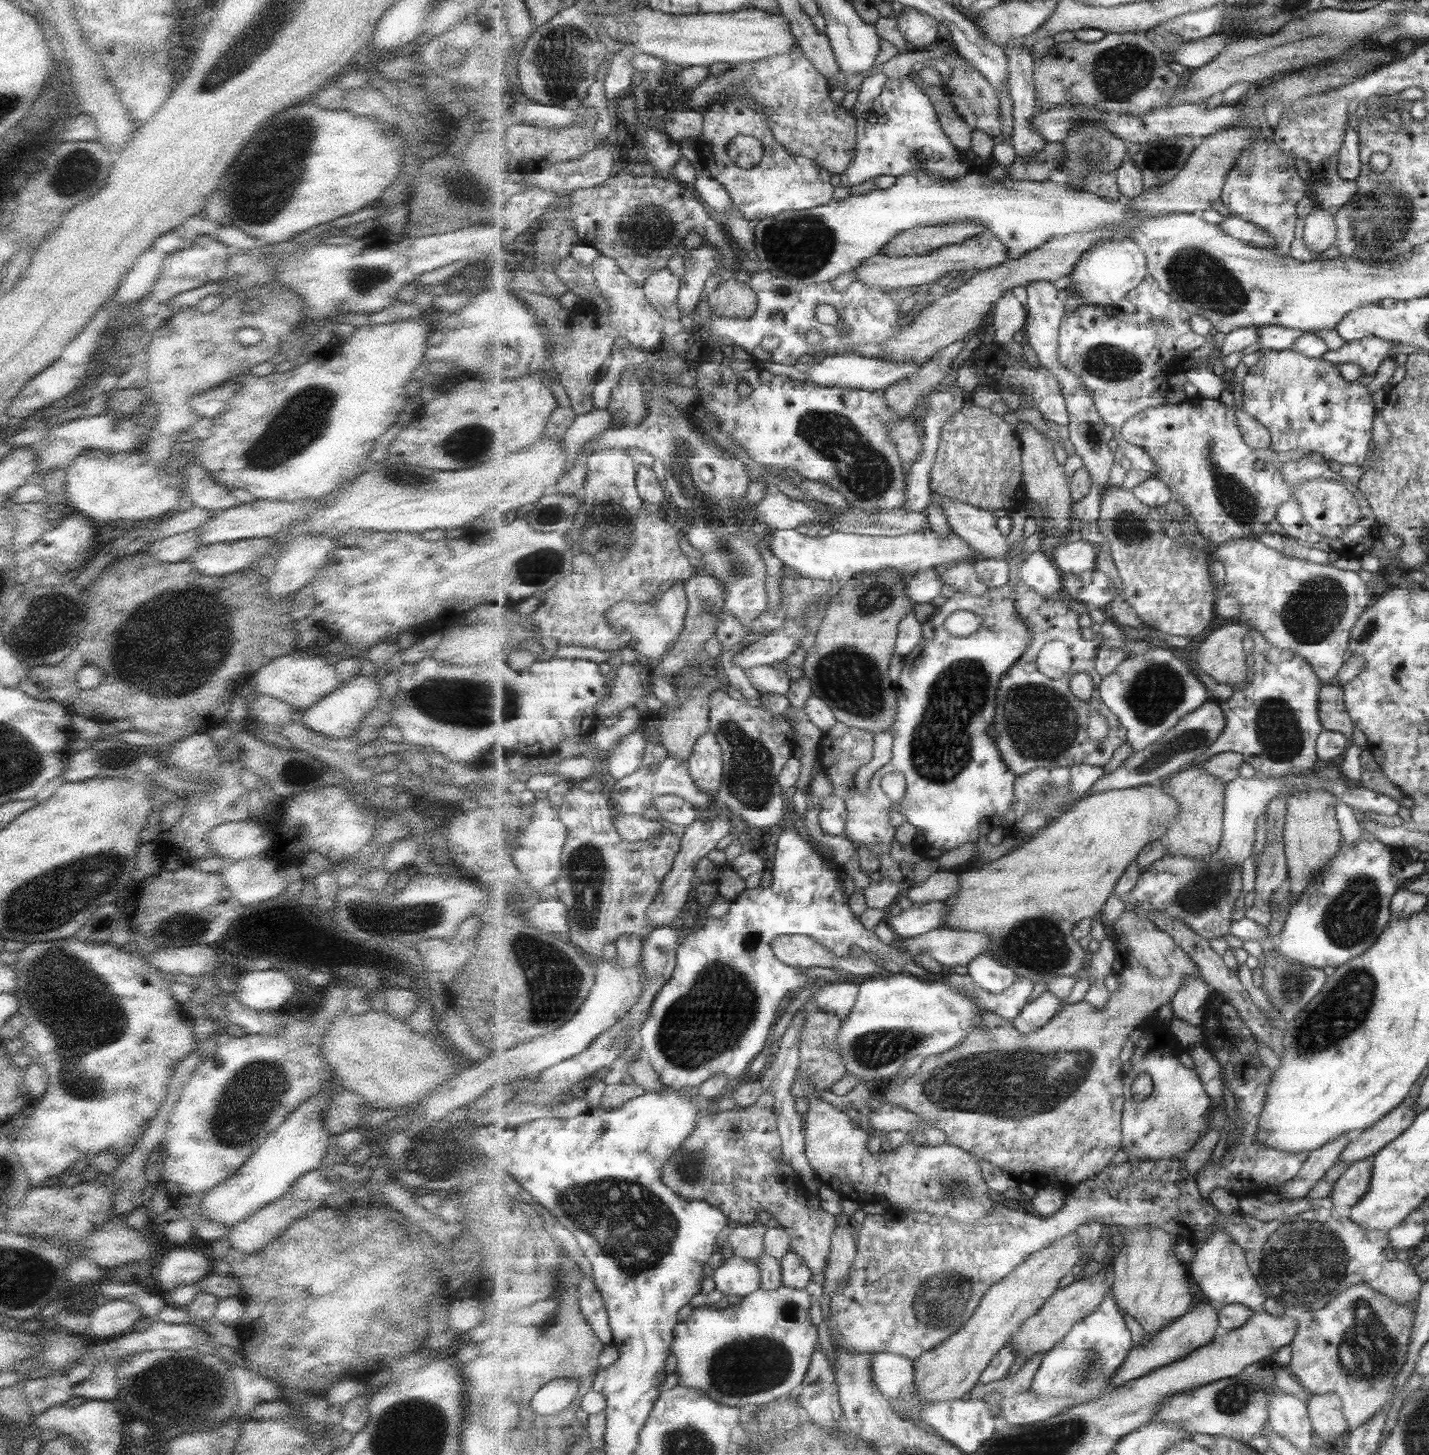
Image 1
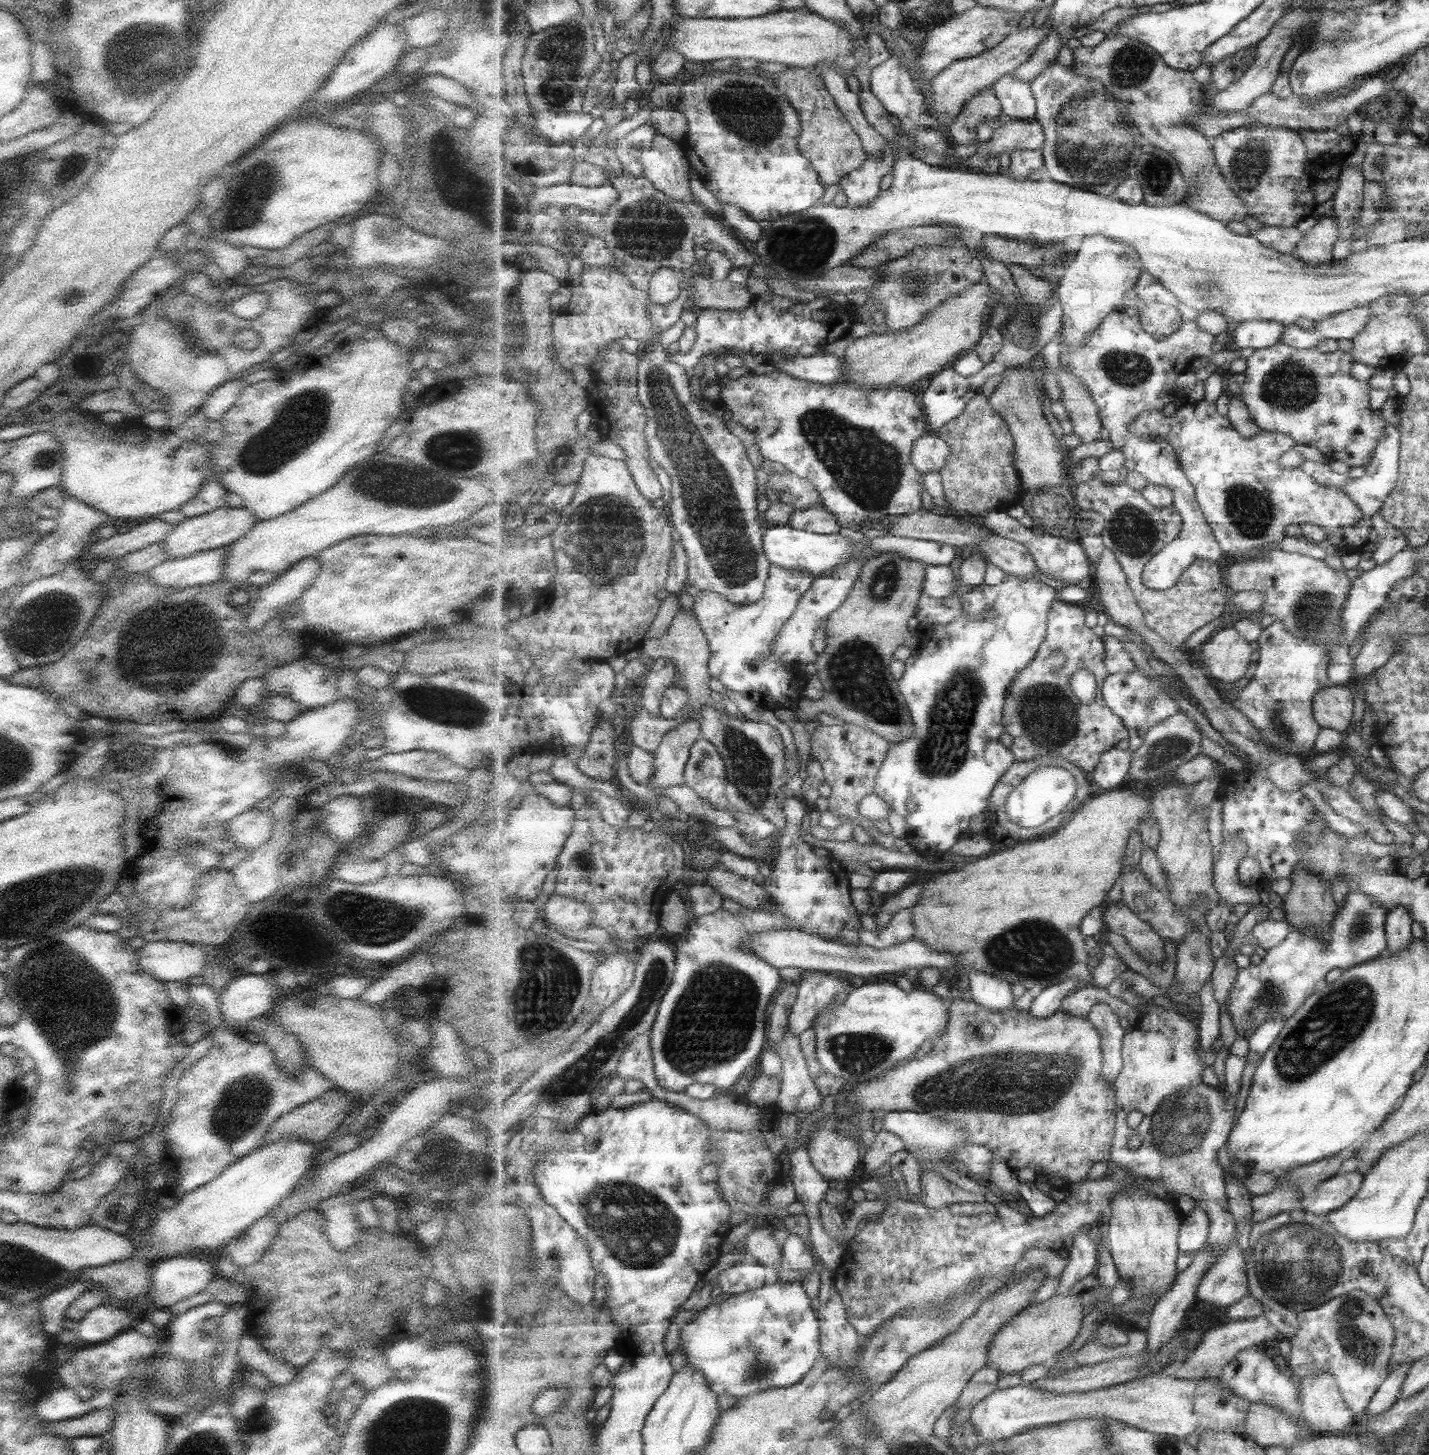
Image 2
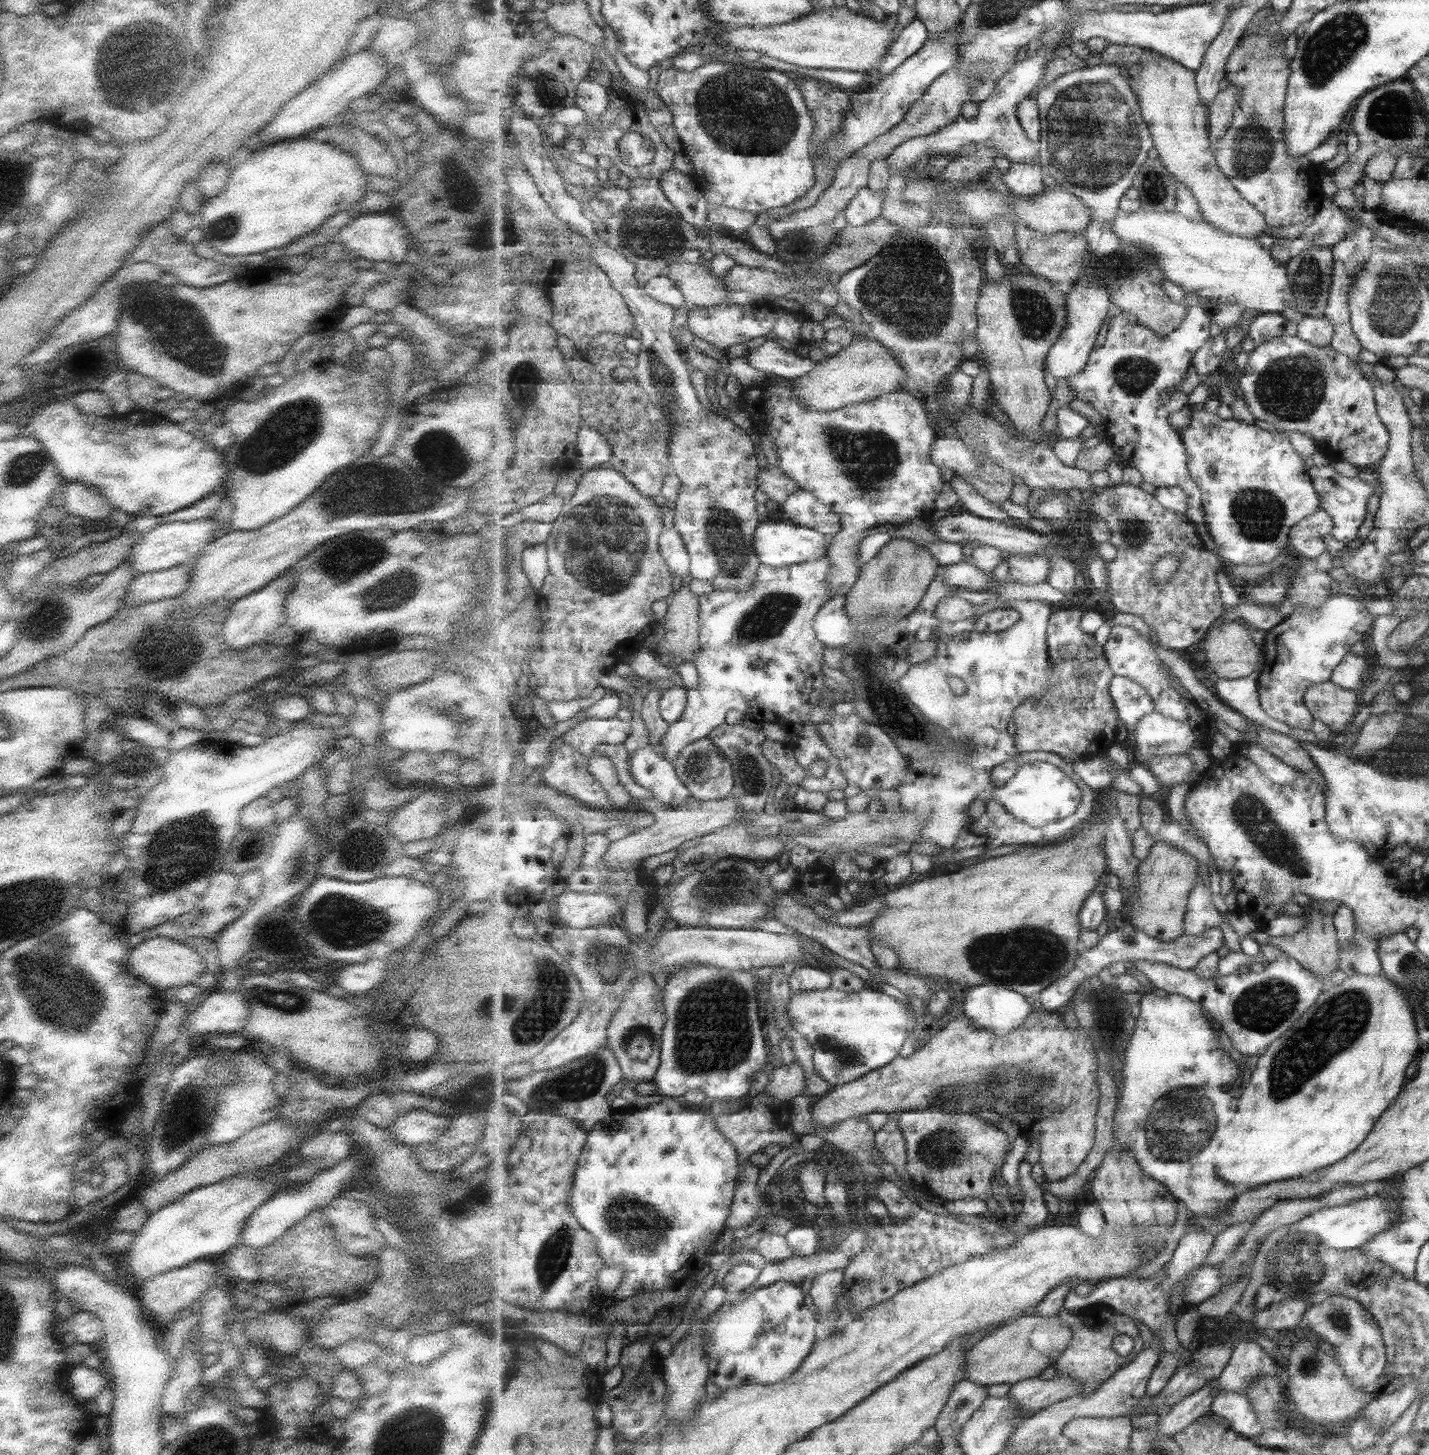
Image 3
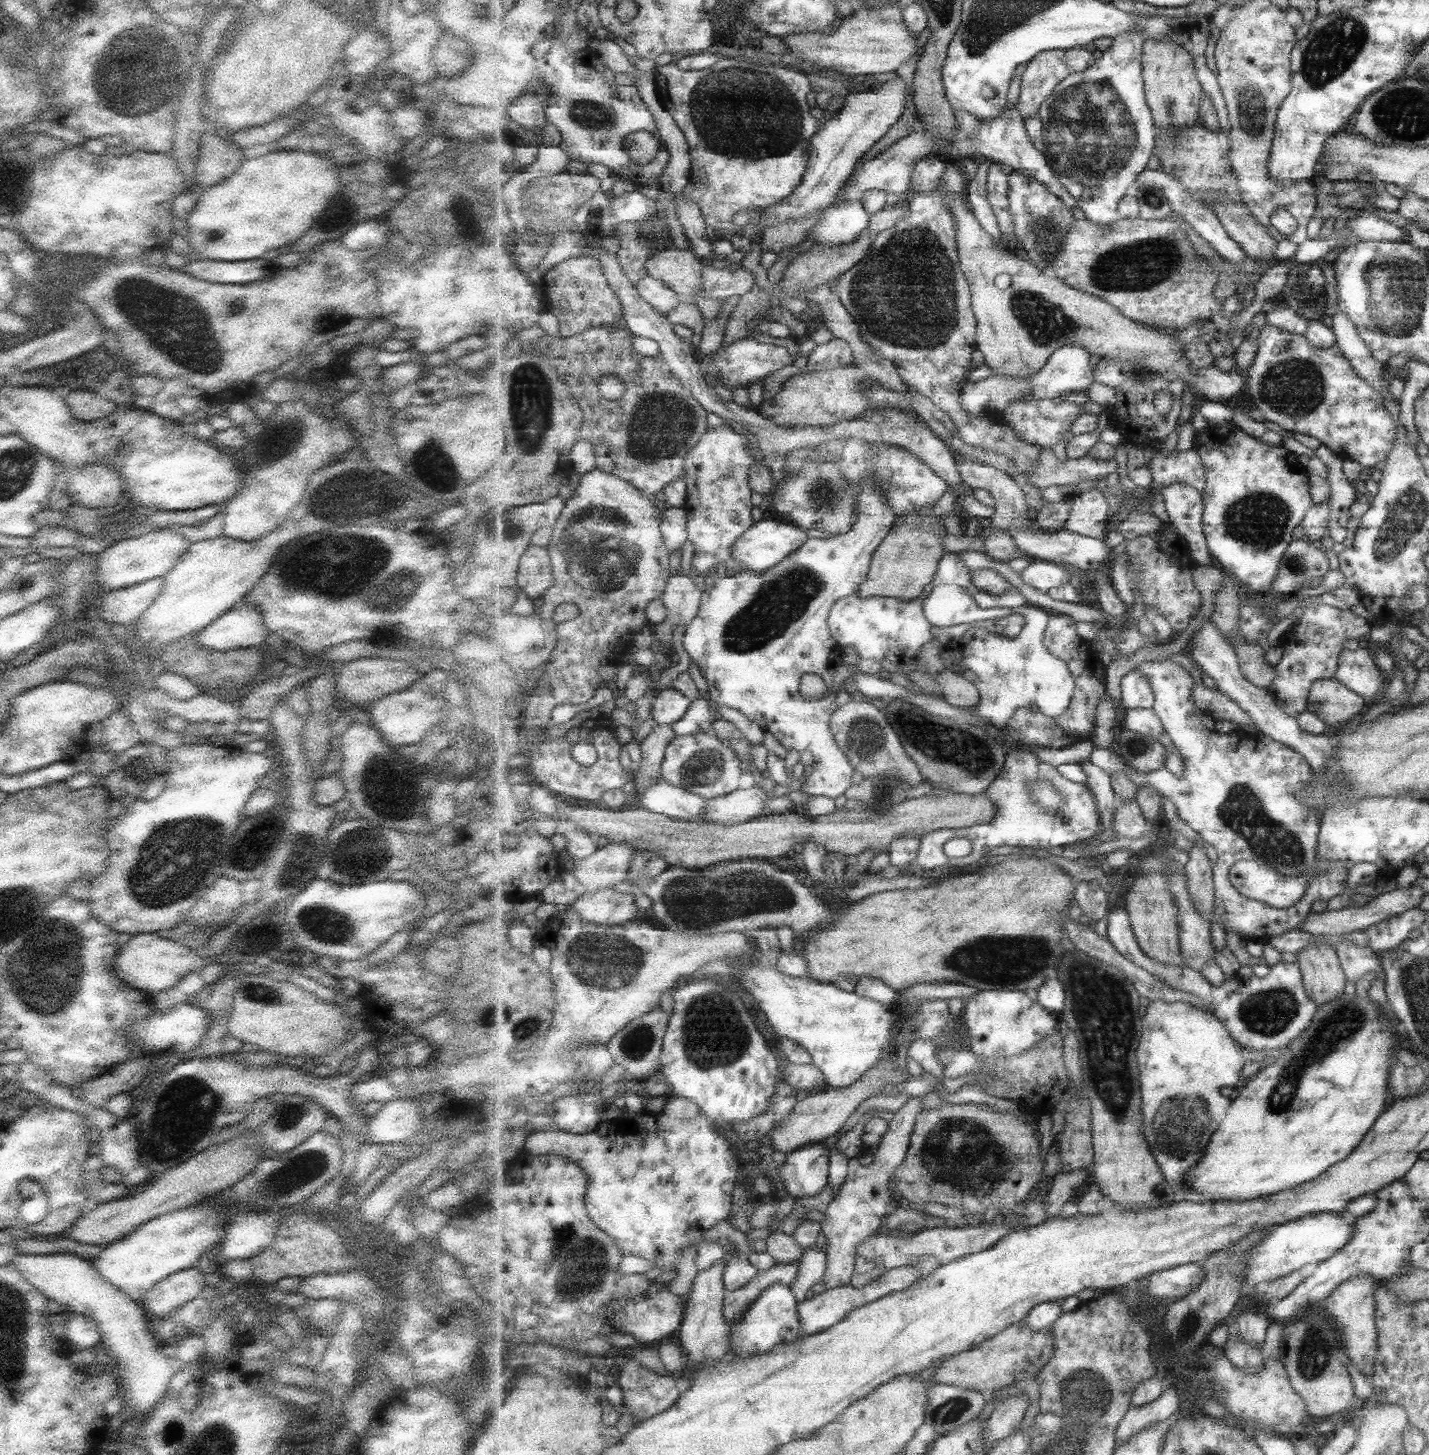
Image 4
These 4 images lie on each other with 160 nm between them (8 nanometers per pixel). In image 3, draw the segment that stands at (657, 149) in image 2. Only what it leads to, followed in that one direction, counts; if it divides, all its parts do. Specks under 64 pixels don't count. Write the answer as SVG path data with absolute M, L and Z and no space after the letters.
M675 166L666 170L659 179L667 199L678 208L687 222L703 234L708 228L708 201L699 190L699 185L690 175L683 174Z

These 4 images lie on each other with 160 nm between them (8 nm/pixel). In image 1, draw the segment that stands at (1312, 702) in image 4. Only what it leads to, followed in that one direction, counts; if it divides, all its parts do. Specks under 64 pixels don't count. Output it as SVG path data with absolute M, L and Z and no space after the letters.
M1324 684L1318 699L1319 718L1323 726L1327 730L1342 732L1351 740L1356 726L1351 715L1347 712L1343 686L1339 684Z

